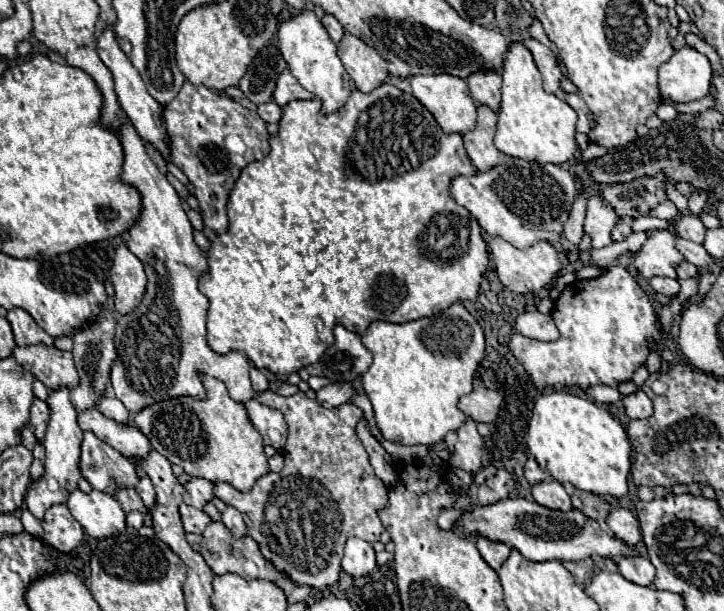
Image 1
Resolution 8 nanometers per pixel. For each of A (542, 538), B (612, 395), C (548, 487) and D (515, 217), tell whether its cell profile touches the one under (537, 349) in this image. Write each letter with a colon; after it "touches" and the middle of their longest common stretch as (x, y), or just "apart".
A: apart
B: touches (599, 384)
C: apart
D: apart

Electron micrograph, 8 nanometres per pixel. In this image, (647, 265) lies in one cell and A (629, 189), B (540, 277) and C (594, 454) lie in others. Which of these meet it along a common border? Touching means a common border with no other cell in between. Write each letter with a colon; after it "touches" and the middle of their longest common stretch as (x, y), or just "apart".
A: apart
B: apart
C: apart

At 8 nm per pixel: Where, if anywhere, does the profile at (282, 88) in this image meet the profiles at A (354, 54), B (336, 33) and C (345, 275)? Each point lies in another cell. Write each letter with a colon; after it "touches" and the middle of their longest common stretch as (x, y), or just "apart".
A: apart
B: apart
C: touches (298, 99)

